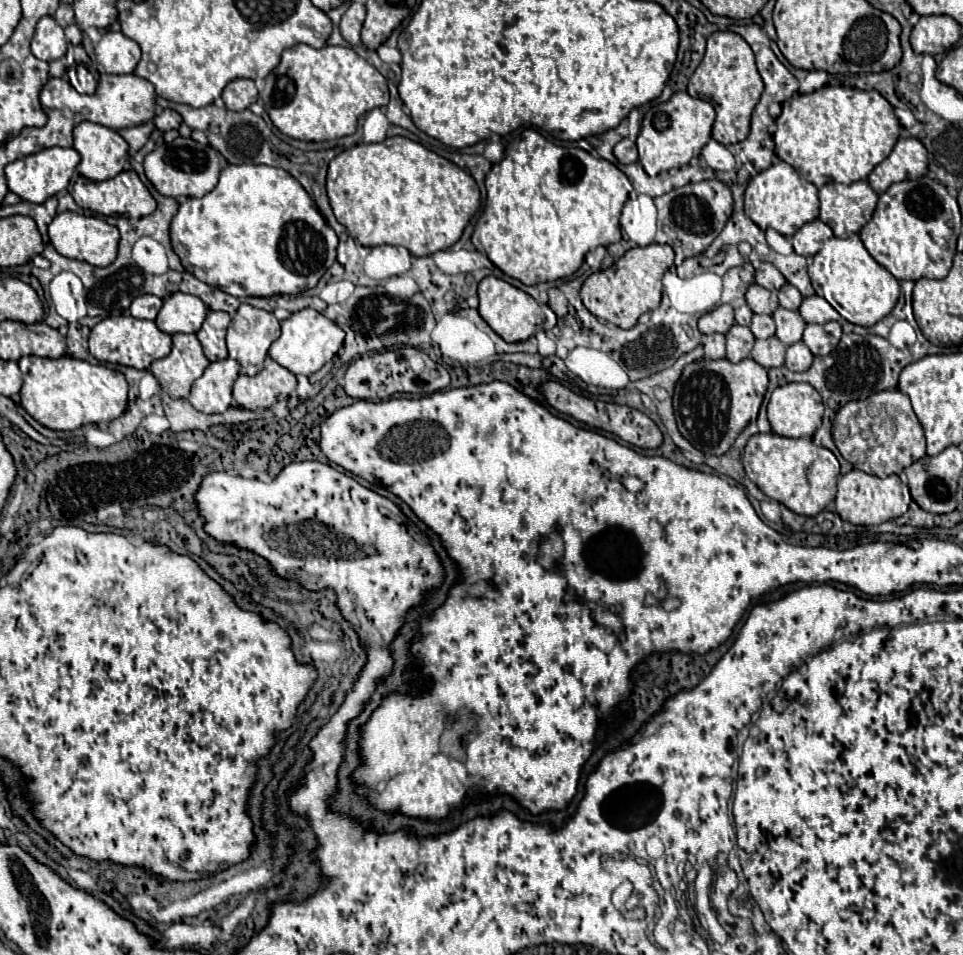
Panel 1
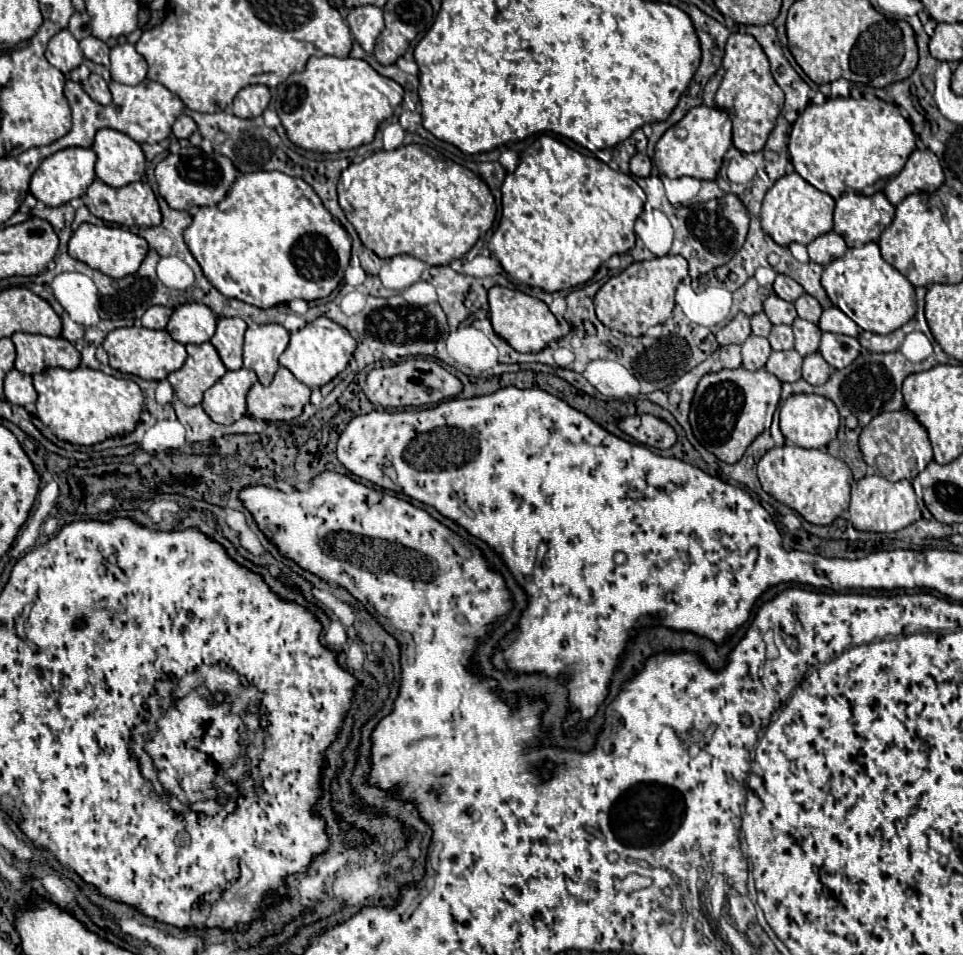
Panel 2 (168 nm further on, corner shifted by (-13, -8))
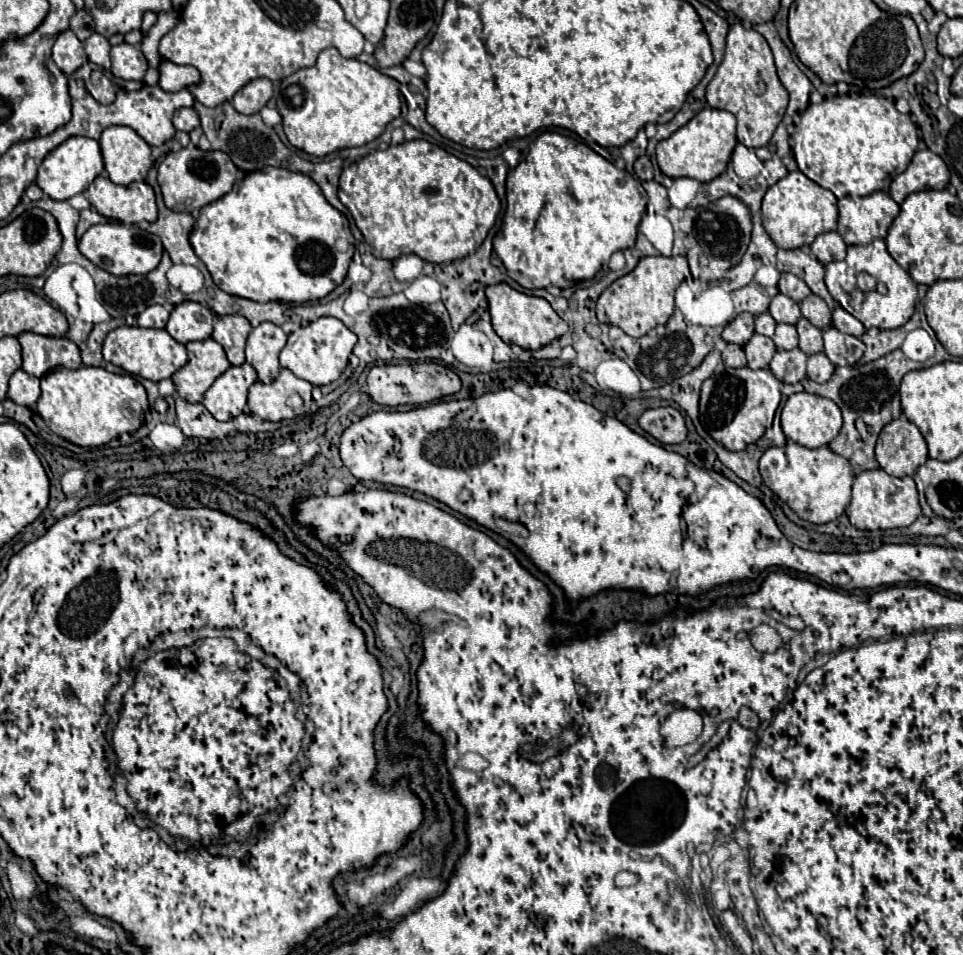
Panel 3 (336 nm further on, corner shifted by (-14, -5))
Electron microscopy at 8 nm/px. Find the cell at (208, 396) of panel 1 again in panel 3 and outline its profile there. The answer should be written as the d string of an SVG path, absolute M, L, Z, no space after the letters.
M244 363L240 367L230 367L206 391L202 405L214 415L214 419L230 421L244 411L248 387L256 381L258 377L252 365Z

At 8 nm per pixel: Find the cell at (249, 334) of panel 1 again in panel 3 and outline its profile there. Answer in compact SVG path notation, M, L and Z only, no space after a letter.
M260 323L250 331L246 343L246 363L250 363L262 383L272 383L280 371L278 355L286 345L286 333L274 323Z

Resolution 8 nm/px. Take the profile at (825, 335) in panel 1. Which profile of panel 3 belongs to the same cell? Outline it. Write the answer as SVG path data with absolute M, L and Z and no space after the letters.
M828 327L824 331L824 353L828 355L828 359L834 365L854 365L854 363L858 363L864 349L866 349L864 343L854 335L840 333L834 327Z

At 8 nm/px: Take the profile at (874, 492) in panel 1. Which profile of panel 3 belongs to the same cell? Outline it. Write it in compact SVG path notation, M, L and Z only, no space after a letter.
M882 469L864 471L854 479L852 503L848 507L848 519L856 529L894 529L908 527L920 517L922 510L918 503L918 491L912 477L892 477Z

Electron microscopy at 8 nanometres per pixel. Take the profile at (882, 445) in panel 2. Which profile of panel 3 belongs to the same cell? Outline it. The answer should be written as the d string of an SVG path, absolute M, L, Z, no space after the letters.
M900 417L884 427L876 443L876 459L892 477L914 475L928 459L928 447L914 423Z

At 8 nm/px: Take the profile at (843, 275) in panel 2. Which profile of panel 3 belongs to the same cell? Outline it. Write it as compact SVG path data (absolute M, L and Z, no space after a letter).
M874 239L868 245L850 245L842 261L826 265L826 287L830 295L850 313L856 315L866 329L896 329L902 327L916 307L916 285L910 275L892 259L884 239Z

